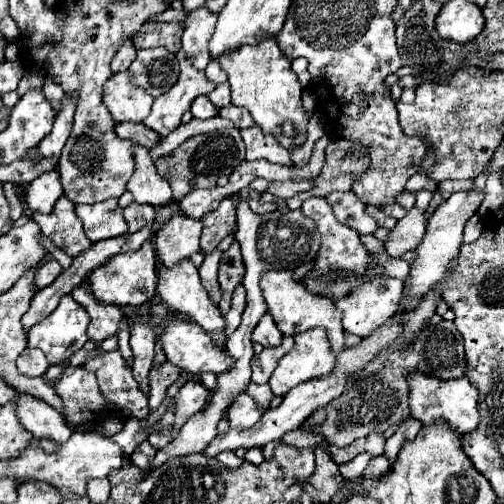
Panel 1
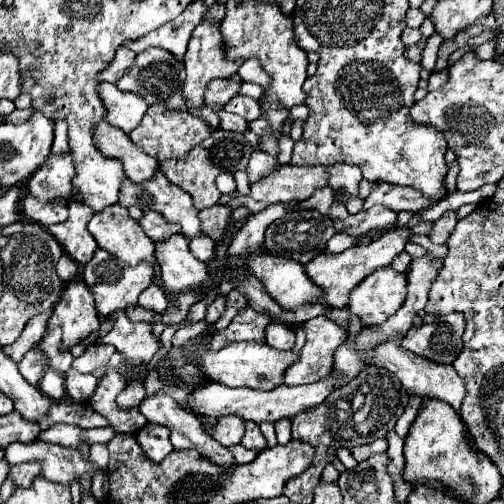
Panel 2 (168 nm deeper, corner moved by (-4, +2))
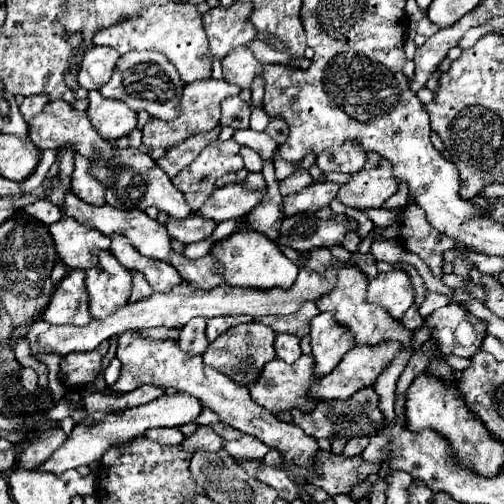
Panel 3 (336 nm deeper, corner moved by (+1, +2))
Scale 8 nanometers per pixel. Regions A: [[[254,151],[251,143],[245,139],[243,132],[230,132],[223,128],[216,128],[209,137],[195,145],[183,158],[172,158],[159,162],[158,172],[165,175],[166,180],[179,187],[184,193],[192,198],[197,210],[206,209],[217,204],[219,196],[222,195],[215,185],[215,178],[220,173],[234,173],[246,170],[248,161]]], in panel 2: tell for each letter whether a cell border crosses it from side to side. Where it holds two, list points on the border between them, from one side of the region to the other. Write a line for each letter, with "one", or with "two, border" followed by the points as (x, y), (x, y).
A: one

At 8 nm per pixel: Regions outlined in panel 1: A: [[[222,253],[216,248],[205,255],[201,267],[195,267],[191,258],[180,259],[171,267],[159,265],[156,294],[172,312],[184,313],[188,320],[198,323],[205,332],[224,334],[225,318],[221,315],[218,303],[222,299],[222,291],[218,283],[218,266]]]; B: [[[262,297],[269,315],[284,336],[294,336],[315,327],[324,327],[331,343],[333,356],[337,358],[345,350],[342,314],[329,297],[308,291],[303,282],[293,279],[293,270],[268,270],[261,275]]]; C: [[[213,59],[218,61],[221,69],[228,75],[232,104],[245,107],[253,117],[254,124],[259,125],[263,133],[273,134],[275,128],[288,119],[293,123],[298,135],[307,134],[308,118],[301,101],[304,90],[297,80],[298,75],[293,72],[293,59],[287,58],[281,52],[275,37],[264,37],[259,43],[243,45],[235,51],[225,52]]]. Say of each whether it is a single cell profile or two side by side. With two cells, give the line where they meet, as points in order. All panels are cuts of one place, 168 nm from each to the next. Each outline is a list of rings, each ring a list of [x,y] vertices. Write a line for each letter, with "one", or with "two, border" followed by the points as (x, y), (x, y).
A: two, border (198, 268), (196, 270), (200, 281), (207, 291), (210, 300), (217, 306)
B: one
C: one

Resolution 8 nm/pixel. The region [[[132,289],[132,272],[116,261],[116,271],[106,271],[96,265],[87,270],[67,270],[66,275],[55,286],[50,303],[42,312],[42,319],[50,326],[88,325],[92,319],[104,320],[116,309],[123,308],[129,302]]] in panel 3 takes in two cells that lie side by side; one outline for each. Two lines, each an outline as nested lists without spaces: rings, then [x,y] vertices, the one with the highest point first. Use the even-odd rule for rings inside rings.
[[[116,261],[116,271],[106,271],[96,265],[85,270],[85,285],[89,294],[88,310],[94,320],[104,320],[129,302],[132,272]]]
[[[67,270],[62,281],[55,286],[48,307],[42,312],[43,321],[50,326],[84,326],[92,321],[85,277],[85,270]]]

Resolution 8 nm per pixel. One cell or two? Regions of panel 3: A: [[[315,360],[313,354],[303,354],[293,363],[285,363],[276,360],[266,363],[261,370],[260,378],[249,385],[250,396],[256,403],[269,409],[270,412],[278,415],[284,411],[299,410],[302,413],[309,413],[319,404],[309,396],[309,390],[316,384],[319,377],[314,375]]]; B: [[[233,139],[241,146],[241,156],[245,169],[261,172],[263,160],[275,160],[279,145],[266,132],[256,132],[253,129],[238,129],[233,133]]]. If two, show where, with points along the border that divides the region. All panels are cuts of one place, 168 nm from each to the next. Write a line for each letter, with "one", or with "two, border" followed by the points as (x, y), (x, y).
A: one
B: two, border (241, 146), (247, 145), (262, 160)

